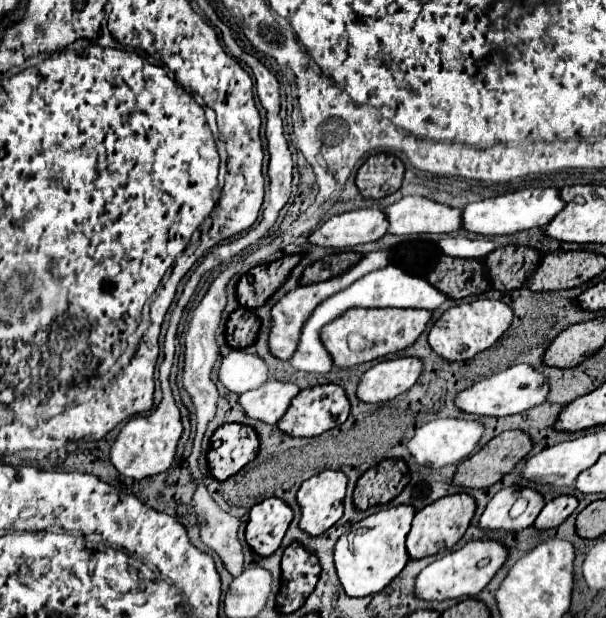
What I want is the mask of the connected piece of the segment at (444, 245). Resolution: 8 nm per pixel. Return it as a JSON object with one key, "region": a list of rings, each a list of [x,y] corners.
{"region":[[[448,236],[438,240],[438,248],[446,254],[446,256],[454,256],[454,258],[482,258],[486,254],[490,254],[496,244],[492,240],[470,240],[464,236]]]}

